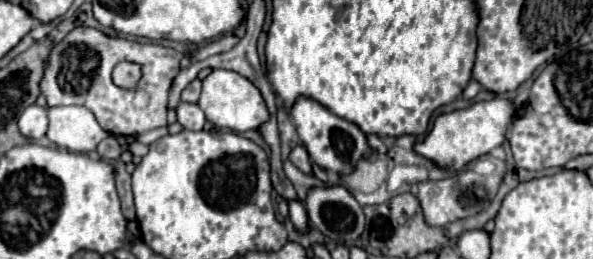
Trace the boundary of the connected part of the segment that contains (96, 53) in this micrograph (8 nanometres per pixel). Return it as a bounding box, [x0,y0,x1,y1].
[40,27,182,135]

